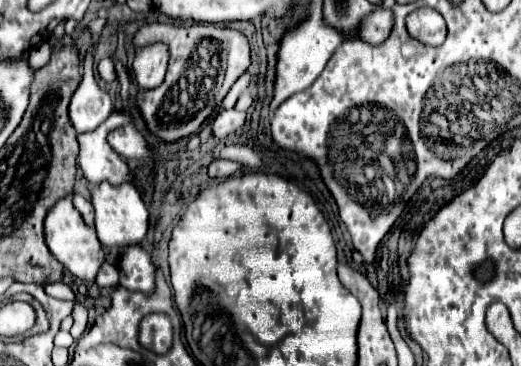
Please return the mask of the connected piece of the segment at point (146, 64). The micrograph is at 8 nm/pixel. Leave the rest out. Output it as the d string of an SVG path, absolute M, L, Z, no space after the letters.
M161 43L141 47L135 51L133 75L135 75L139 89L149 91L163 83L165 71L167 71L167 59L169 59L167 47Z

